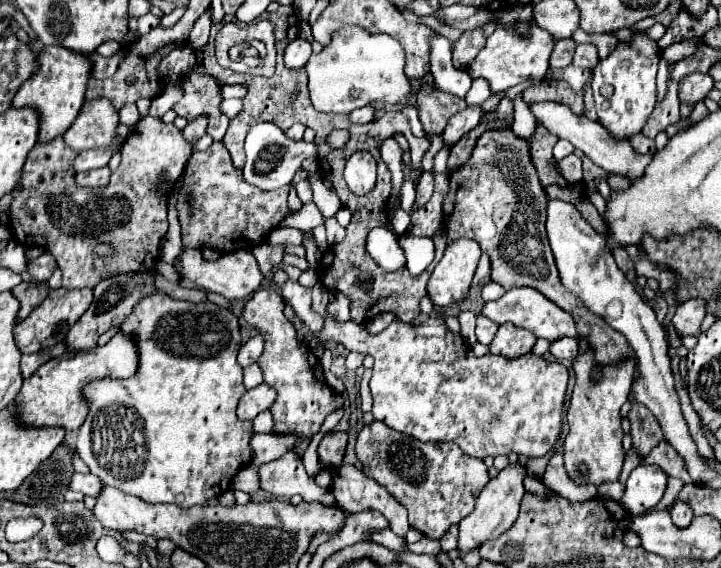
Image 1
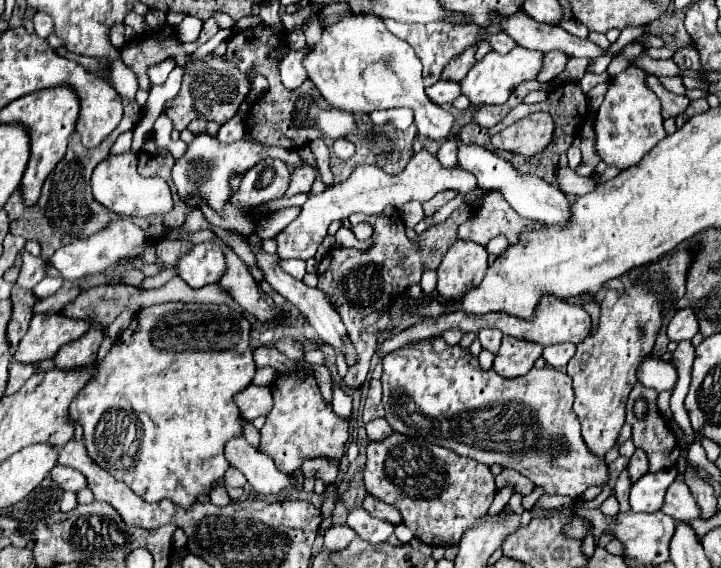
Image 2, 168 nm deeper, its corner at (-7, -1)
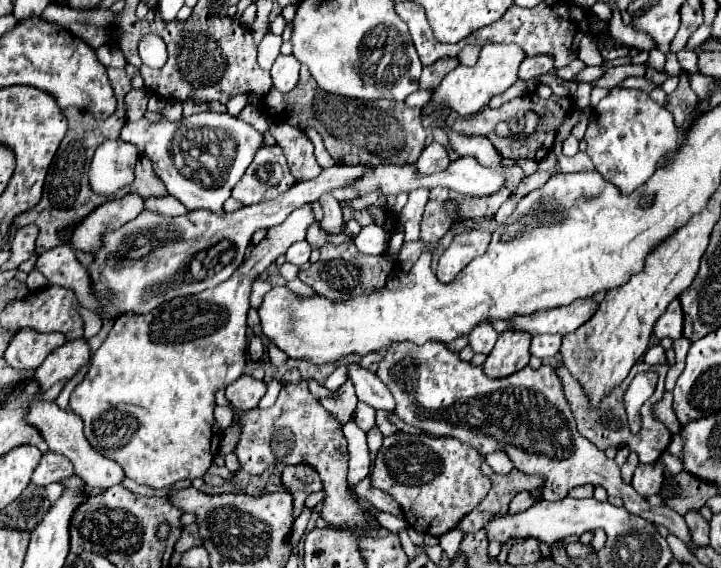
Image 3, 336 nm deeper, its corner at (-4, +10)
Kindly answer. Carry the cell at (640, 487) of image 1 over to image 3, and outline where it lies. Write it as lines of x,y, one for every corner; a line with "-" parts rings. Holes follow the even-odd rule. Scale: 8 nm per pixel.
656,462
656,464
638,464
636,472
634,472
634,478
632,478
632,488
648,498
652,494
656,494
662,486
662,480
664,480
664,466
662,462

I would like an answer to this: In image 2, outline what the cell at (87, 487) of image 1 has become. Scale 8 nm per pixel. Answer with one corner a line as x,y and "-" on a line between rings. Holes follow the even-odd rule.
55,465
51,469
51,475
53,479
65,489
65,491
81,491
87,487
87,481
83,477
83,473
75,471
75,469
69,469
69,467
63,467
63,465

